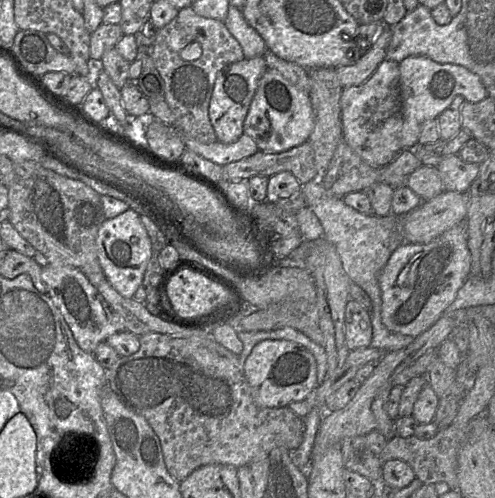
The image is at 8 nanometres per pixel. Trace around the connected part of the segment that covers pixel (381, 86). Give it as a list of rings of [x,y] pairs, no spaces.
[[[385,59],[364,83],[343,88],[340,97],[342,139],[369,166],[390,163],[401,150],[403,125],[399,63]]]

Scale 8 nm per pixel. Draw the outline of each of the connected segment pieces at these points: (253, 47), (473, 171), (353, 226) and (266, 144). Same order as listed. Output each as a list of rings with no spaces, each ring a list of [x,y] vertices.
[[[229,5],[224,23],[232,36],[239,42],[246,59],[263,57],[268,51],[264,40],[247,23],[239,8]]]
[[[441,156],[437,165],[444,191],[467,192],[479,173],[479,164],[464,162],[459,156]]]
[[[311,180],[311,181],[303,184],[303,185],[301,185],[300,192],[304,195],[304,197],[305,197],[305,199],[307,201],[307,204],[309,206],[308,208],[310,208],[312,210],[312,212],[315,214],[315,216],[320,221],[320,223],[321,223],[321,225],[323,227],[323,230],[324,230],[325,239],[327,239],[335,247],[335,249],[336,249],[336,251],[337,251],[337,253],[339,255],[339,258],[341,260],[343,269],[346,272],[346,274],[348,275],[350,281],[357,284],[358,286],[360,286],[368,294],[368,296],[370,297],[371,311],[370,311],[369,314],[370,314],[370,320],[371,320],[371,326],[372,326],[372,339],[371,339],[370,346],[374,347],[374,348],[378,348],[378,349],[384,351],[385,353],[400,350],[400,349],[405,348],[406,346],[408,346],[413,341],[413,339],[415,337],[411,337],[411,336],[408,336],[408,335],[403,335],[403,334],[391,332],[390,330],[388,330],[385,327],[385,325],[382,322],[382,319],[381,319],[382,300],[381,300],[381,291],[380,291],[379,282],[378,282],[379,274],[382,271],[382,269],[384,268],[384,266],[386,265],[386,263],[387,263],[390,255],[392,254],[392,252],[402,244],[409,244],[409,243],[402,243],[403,236],[402,236],[402,233],[400,232],[400,218],[402,218],[403,215],[395,215],[395,214],[392,213],[392,214],[390,214],[388,216],[382,217],[382,216],[376,216],[376,215],[373,215],[373,214],[372,215],[361,214],[358,211],[356,211],[355,209],[353,209],[352,207],[346,205],[343,202],[342,198],[335,198],[335,197],[326,196],[323,188],[321,186],[321,183],[319,181],[312,181]]]
[[[267,69],[260,78],[244,120],[243,131],[257,144],[258,150],[280,153],[305,143],[315,126],[309,94],[292,85],[278,72]]]

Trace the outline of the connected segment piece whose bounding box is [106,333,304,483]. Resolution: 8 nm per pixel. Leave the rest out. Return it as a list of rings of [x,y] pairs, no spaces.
[[[147,333],[139,337],[139,350],[130,356],[120,356],[107,371],[107,382],[122,404],[141,415],[158,437],[168,473],[182,482],[197,468],[224,464],[239,468],[268,457],[277,447],[294,451],[304,438],[303,419],[288,407],[261,407],[253,399],[243,368],[210,351],[200,342]]]

